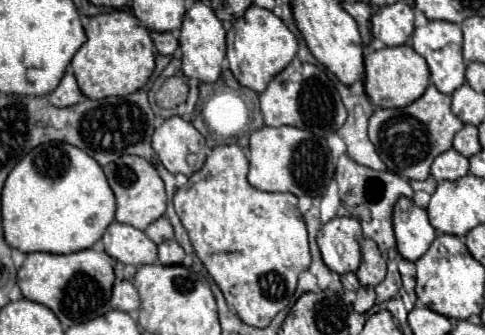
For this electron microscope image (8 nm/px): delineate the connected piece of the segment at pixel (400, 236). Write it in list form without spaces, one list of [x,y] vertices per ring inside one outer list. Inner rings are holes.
[[[406,196],[398,198],[398,202],[394,204],[392,224],[398,252],[410,262],[416,262],[436,236],[436,230],[428,222],[426,210],[416,206]]]

